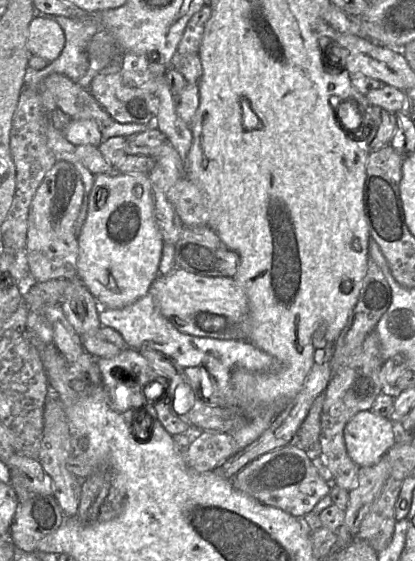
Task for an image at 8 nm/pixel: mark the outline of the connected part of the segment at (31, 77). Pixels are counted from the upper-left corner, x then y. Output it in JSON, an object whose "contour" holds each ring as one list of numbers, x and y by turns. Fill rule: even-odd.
{"contour":[[49,16,60,25,65,35,65,45,59,57,42,70,27,70,25,86,41,88,43,80,52,73,67,76,84,89,93,78,87,47,92,37,101,29,93,24,64,16]]}

